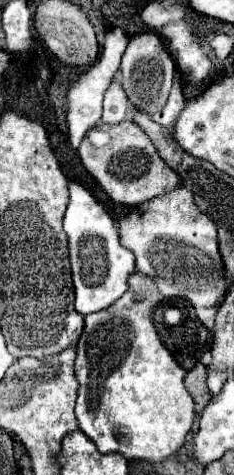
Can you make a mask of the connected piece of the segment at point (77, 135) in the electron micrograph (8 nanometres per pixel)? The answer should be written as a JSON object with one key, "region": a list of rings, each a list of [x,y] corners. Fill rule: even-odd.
{"region":[[[112,27],[108,29],[106,33],[106,43],[104,43],[104,49],[100,53],[100,59],[86,71],[82,71],[78,75],[78,79],[70,85],[68,89],[68,95],[66,95],[66,119],[68,119],[68,141],[74,149],[78,149],[80,141],[84,139],[84,135],[98,125],[100,117],[102,117],[102,97],[104,97],[104,91],[106,87],[112,83],[112,79],[116,77],[116,71],[120,67],[120,59],[122,59],[122,53],[126,49],[126,43],[128,43],[128,35],[120,29],[120,27]]]}

